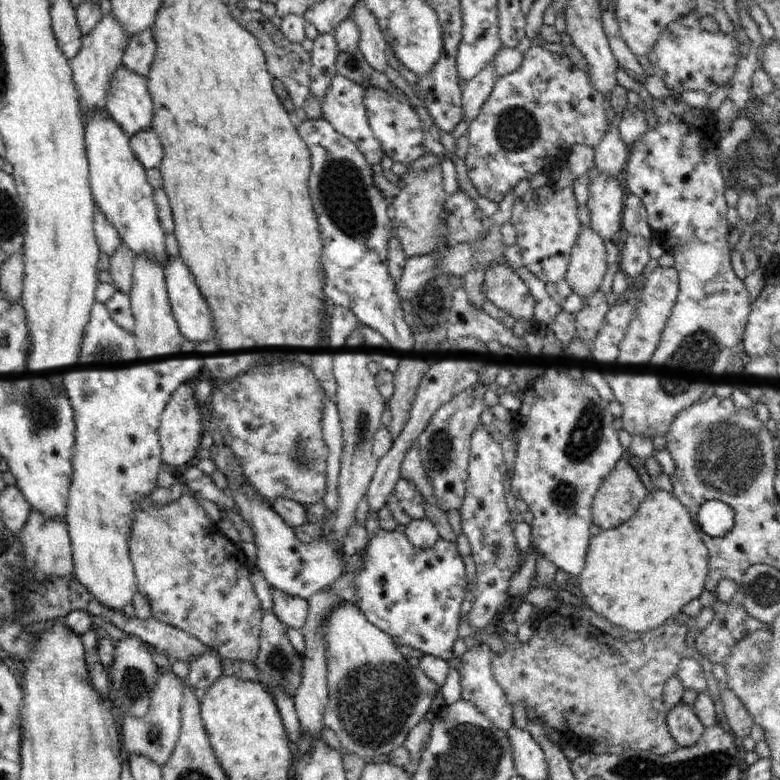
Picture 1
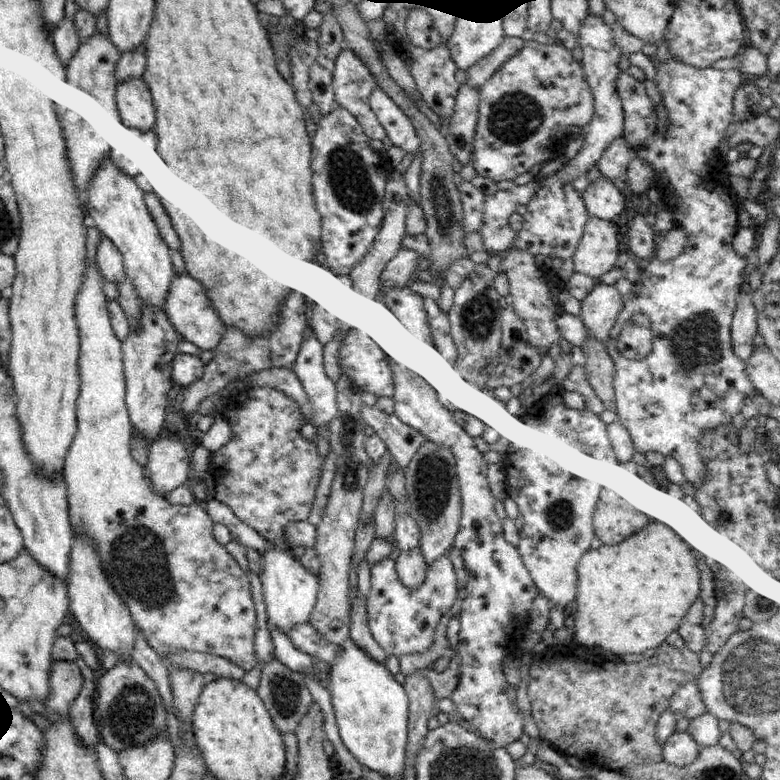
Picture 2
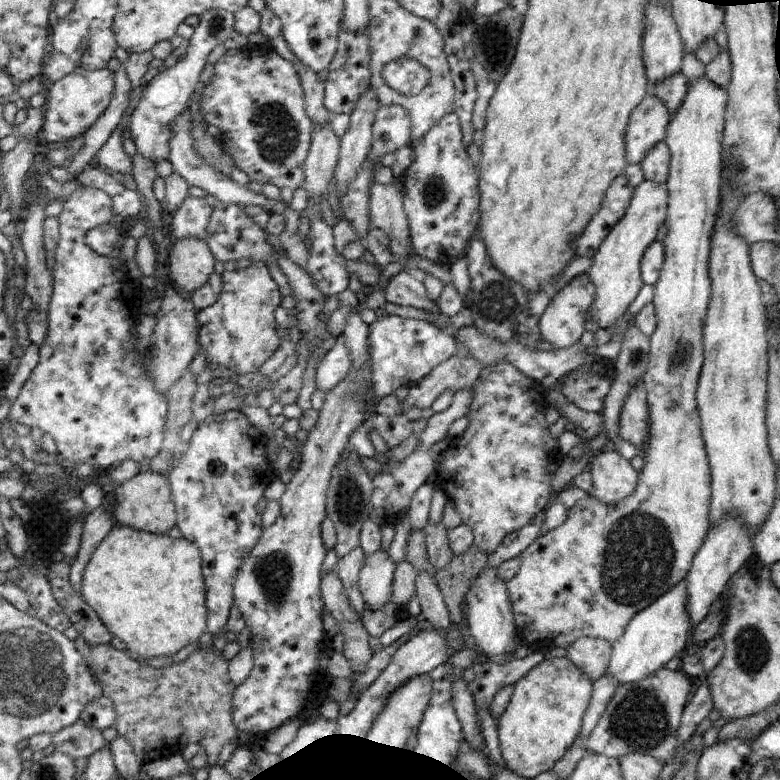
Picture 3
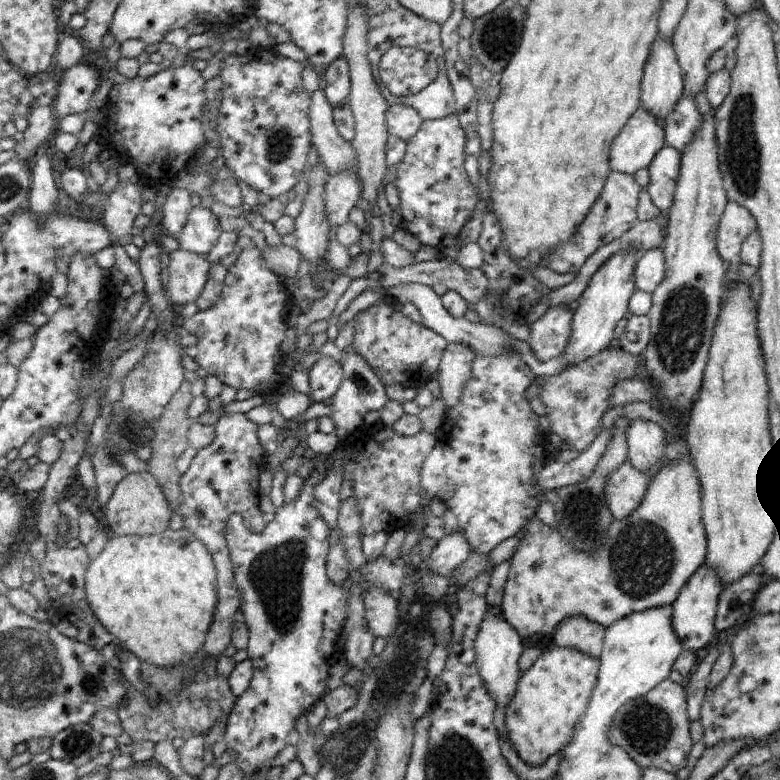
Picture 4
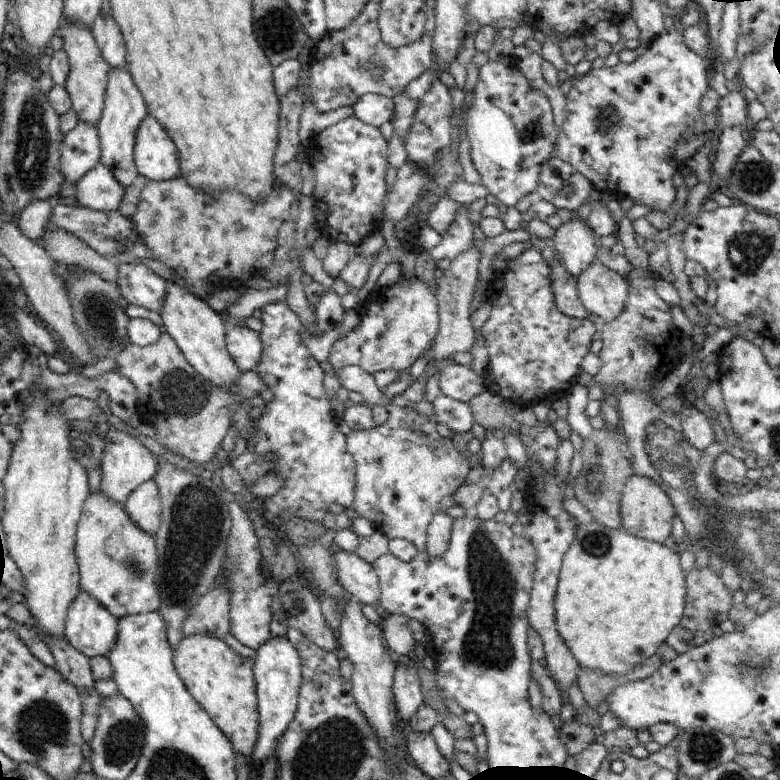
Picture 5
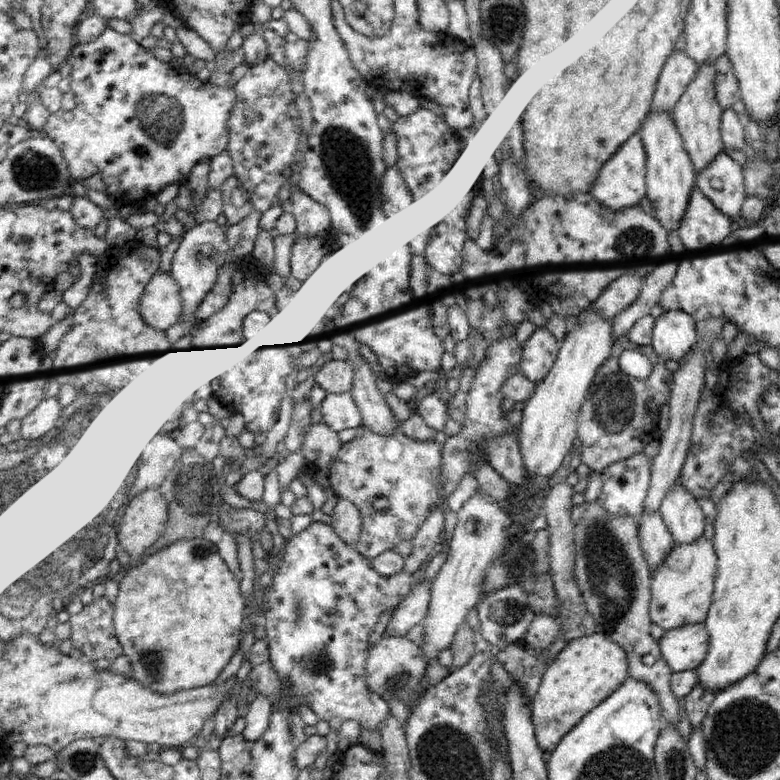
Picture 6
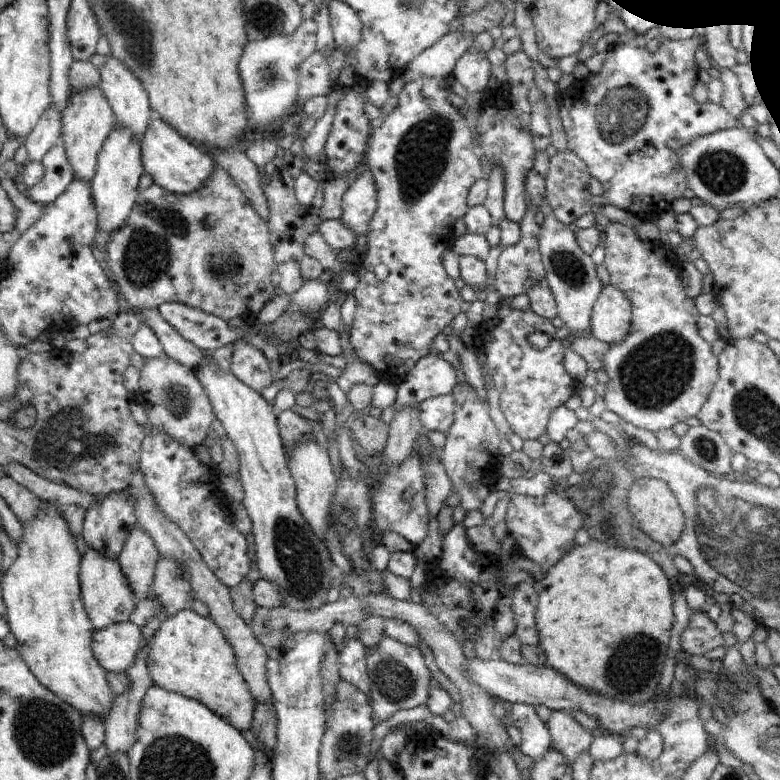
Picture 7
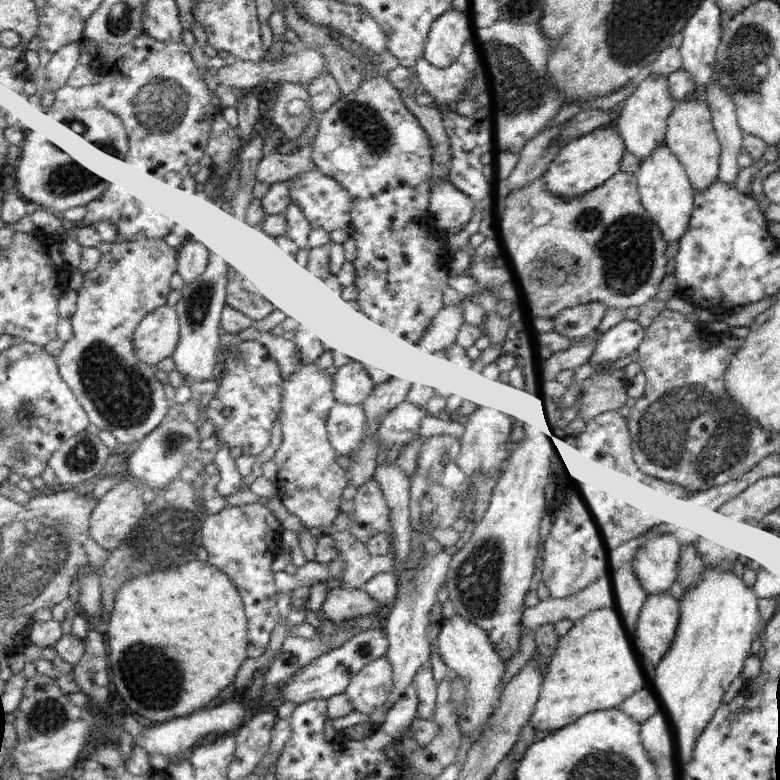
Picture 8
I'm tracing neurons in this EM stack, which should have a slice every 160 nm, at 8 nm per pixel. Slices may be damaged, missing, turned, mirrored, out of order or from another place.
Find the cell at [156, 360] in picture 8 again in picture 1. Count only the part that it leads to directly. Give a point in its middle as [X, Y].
[586, 265]

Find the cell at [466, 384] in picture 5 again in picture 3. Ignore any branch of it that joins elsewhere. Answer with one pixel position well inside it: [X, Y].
[335, 368]

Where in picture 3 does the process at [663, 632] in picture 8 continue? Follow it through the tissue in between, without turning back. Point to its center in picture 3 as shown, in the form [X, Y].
[591, 576]

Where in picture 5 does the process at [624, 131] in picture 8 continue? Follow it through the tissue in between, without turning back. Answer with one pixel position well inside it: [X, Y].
[105, 34]

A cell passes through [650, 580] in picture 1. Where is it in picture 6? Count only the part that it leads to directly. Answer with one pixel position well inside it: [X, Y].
[182, 616]

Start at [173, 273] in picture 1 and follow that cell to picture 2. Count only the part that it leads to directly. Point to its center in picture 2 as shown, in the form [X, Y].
[186, 305]

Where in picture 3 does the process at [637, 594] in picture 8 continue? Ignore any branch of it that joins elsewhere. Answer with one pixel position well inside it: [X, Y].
[614, 480]

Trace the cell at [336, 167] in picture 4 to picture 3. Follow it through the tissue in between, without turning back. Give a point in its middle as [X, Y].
[316, 91]

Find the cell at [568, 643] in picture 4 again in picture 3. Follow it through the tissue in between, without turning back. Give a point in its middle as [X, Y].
[593, 655]

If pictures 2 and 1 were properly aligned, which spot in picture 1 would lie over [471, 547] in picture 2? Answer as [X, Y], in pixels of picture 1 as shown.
[475, 533]

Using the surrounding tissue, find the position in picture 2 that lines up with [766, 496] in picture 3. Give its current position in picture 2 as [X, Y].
[7, 505]

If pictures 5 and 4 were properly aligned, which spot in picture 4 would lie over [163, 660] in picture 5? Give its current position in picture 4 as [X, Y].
[616, 660]

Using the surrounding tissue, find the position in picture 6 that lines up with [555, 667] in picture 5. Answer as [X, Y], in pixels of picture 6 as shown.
[234, 674]

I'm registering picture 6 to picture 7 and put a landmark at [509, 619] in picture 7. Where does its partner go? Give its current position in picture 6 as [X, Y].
[279, 624]

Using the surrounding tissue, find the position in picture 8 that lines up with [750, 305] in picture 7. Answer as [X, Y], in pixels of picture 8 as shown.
[26, 315]

